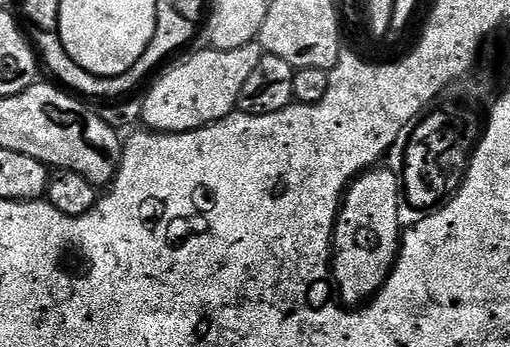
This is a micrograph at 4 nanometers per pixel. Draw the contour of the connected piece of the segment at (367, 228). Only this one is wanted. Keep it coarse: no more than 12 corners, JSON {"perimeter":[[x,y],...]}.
{"perimeter":[[393,177],[345,192],[332,258],[349,301],[373,291],[397,237]]}

